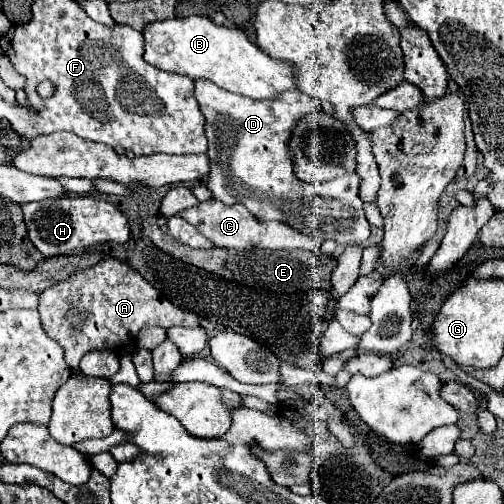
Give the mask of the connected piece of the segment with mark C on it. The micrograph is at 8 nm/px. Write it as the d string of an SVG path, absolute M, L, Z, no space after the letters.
M211 199L211 201L199 203L197 207L185 209L183 213L179 213L179 217L185 219L187 223L191 223L199 233L203 233L217 247L227 247L227 249L259 247L259 249L289 249L289 251L315 251L315 253L319 251L321 255L324 255L320 249L321 239L299 233L297 229L293 229L291 225L281 223L281 221L257 221L243 203L225 205L217 199Z

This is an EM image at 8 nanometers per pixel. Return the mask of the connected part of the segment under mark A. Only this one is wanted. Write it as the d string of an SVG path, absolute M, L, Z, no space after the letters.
M115 257L99 261L91 269L77 271L67 281L61 281L39 295L39 315L45 333L55 339L65 349L65 361L75 369L85 353L91 351L111 351L115 355L123 353L123 345L137 351L139 331L145 327L199 327L199 319L191 311L183 311L167 301L153 285L149 285L135 269L131 269L125 261L117 261Z

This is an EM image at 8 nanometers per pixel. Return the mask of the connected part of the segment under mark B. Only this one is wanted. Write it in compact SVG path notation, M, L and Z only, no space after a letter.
M191 15L191 17L185 17L185 19L157 21L157 23L147 25L147 29L143 31L143 37L145 37L145 53L143 53L145 61L149 65L155 65L155 67L163 69L163 71L187 75L191 79L199 79L199 77L209 79L225 91L239 93L239 95L245 95L245 97L251 97L251 99L275 99L283 91L297 89L297 71L295 71L293 65L289 65L289 61L269 57L257 45L253 45L243 31L217 27L207 17Z

